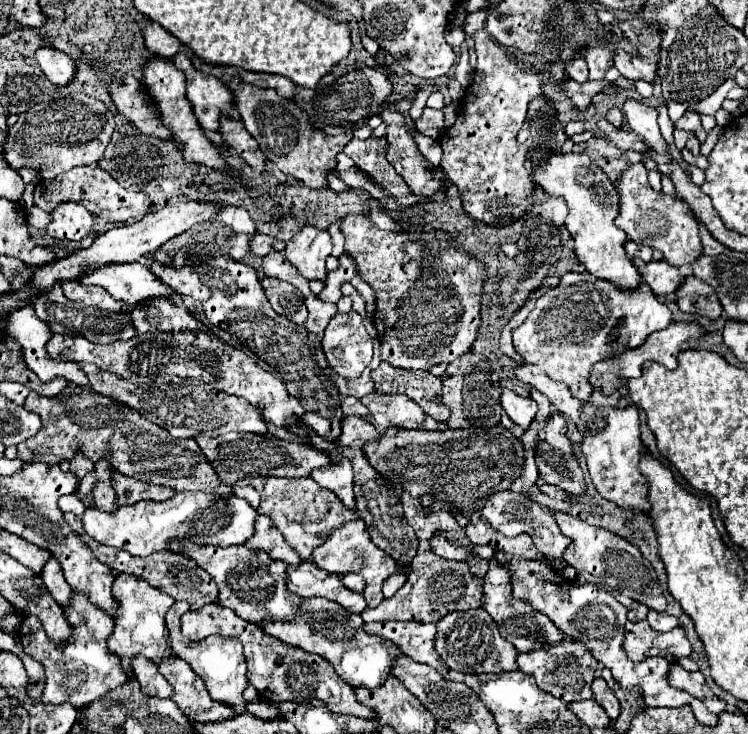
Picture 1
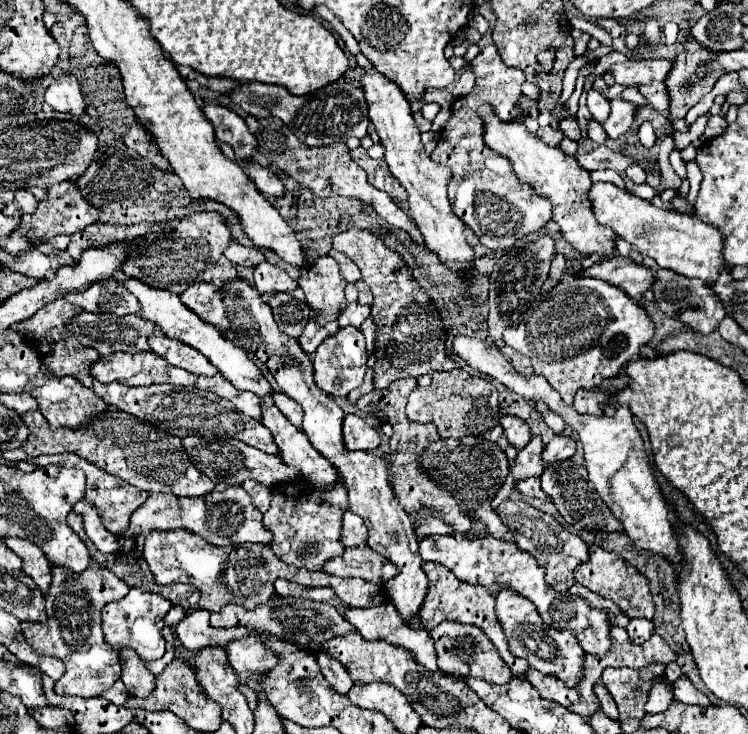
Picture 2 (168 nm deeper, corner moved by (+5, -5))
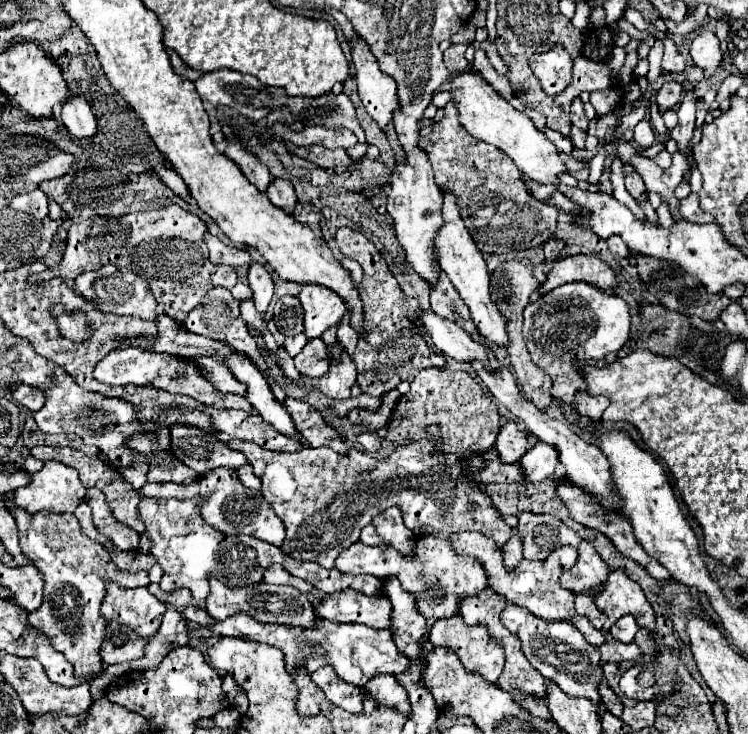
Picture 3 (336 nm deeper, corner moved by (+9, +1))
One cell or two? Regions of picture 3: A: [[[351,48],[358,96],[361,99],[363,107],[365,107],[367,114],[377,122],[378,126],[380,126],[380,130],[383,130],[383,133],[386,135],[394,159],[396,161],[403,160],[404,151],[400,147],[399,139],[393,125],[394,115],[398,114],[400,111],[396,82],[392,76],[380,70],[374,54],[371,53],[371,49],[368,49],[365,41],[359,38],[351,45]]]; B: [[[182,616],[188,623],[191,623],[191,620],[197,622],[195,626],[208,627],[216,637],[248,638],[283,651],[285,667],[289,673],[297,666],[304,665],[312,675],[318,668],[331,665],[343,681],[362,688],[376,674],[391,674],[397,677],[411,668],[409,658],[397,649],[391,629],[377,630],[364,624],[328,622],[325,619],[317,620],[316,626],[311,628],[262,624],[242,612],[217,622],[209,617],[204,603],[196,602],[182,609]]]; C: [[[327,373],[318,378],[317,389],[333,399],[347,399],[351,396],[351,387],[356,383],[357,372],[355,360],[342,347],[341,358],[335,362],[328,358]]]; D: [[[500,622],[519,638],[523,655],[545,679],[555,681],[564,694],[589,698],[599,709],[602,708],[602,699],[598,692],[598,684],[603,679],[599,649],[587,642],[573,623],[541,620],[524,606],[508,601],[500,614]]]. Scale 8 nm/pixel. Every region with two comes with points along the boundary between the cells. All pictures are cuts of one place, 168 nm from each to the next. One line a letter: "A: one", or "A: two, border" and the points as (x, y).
A: one
B: one
C: one
D: one

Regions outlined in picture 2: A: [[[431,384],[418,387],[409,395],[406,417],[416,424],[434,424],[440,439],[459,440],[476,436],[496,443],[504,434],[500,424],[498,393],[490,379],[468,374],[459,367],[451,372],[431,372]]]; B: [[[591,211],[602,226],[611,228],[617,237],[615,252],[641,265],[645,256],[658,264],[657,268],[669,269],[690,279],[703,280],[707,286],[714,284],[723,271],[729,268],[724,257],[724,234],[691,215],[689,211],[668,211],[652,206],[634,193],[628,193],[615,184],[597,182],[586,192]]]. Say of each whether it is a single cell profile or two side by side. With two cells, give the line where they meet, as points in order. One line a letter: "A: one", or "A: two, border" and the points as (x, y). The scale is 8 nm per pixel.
A: one
B: two, border (617, 238), (624, 239), (644, 256)

